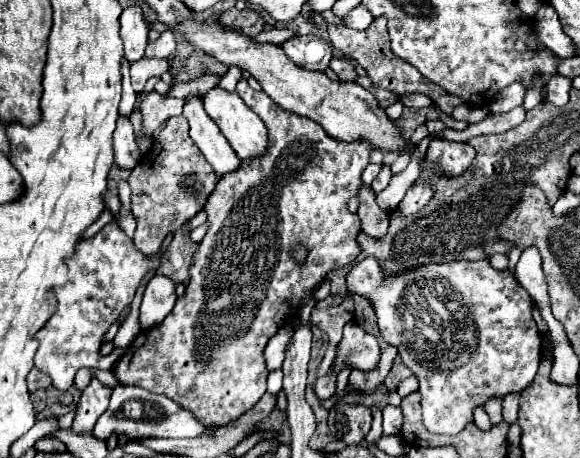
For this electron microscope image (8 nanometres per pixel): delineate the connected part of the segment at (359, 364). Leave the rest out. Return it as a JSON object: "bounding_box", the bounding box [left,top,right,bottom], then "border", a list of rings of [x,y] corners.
{"bounding_box":[332,322,380,374],"border":[[[348,322],[344,326],[344,336],[338,344],[338,356],[332,366],[332,372],[340,374],[344,368],[370,372],[380,362],[380,346],[378,340],[364,332],[358,324]]]}

